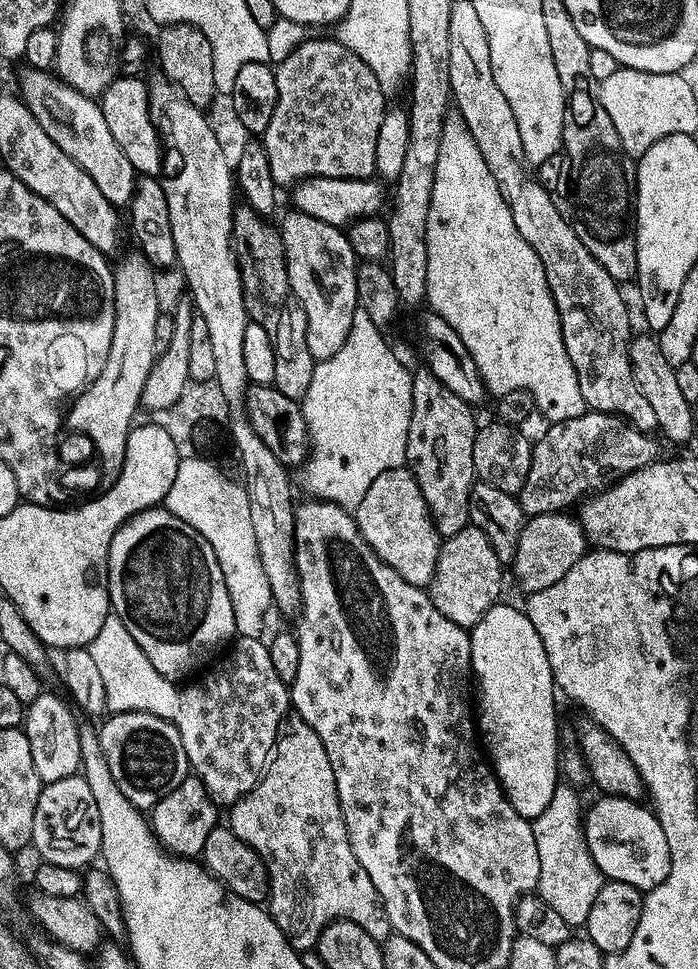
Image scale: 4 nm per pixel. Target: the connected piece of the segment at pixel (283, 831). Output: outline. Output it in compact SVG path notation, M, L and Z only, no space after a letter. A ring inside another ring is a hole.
M292 718L287 721L286 731L277 740L273 755L266 771L264 779L260 781L258 787L251 794L239 800L231 809L232 821L230 827L233 832L237 833L244 842L254 848L257 853L265 860L268 867L268 875L270 877L270 899L268 908L270 914L276 923L283 923L284 916L288 916L296 907L301 904L303 908L300 924L303 927L299 930L296 940L294 936L294 944L300 950L312 950L320 943L320 933L328 927L329 923L334 920L349 920L358 926L362 926L362 930L366 930L366 934L370 934L370 938L381 942L392 939L394 935L394 925L390 919L390 915L383 908L383 902L379 898L379 892L374 888L374 883L371 882L370 876L366 874L366 870L359 865L358 859L354 856L354 851L351 850L350 838L347 834L347 824L344 821L342 806L340 805L340 795L338 794L338 786L336 785L336 771L328 757L328 751L324 749L322 738L306 723L299 718ZM296 860L300 860L300 873L294 872L296 868Z

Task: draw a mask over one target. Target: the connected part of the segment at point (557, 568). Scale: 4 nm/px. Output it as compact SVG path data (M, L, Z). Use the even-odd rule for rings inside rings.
M552 512L548 516L533 516L525 523L516 560L510 565L524 594L545 592L558 586L558 582L589 555L590 545L583 526L575 515L568 515L572 514Z

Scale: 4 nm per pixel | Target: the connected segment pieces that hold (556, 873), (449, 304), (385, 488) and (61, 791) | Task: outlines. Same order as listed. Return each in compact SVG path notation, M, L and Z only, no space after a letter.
M567 786L556 793L554 802L532 825L534 838L538 842L538 854L542 858L542 878L538 896L545 900L547 907L558 918L569 922L587 921L590 906L594 906L598 894L603 890L606 877L596 865L596 859L588 849L586 820L580 816L580 800L576 792Z
M452 116L447 119L435 173L430 226L428 227L427 303L430 308L432 304L431 311L435 315L442 317L446 322L450 322L450 326L454 326L454 330L458 330L458 338L462 338L462 342L466 342L466 350L470 350L470 354L482 374L484 385L487 386L489 393L493 397L501 398L514 391L529 392L534 398L539 415L541 417L544 415L548 419L547 423L549 425L564 424L568 420L583 416L585 412L589 411L588 404L582 398L582 386L578 382L578 374L574 370L574 362L570 362L570 354L566 350L558 306L552 297L550 282L546 282L546 270L542 266L538 254L530 246L530 242L526 242L526 238L522 238L522 234L518 232L518 226L514 224L514 214L510 210L506 198L502 198L502 190L498 190L498 182L494 182L494 174L490 174L490 166L486 166L478 144L474 142L474 138L464 121L458 116Z
M407 467L382 474L366 490L366 498L362 498L362 506L355 509L354 515L362 538L382 563L406 578L410 586L429 587L439 564L442 538L436 533L426 498L422 498L422 490Z
M83 775L62 778L53 784L43 785L38 798L38 810L34 814L34 834L31 847L41 857L43 863L54 866L66 866L77 870L87 869L95 865L101 855L104 843L102 842L102 814L98 814L98 802L94 802L94 790L90 790L90 782Z

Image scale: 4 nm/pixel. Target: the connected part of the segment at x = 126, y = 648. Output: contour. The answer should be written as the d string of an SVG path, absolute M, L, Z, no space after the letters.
M109 615L106 626L102 626L102 634L98 634L98 638L94 638L90 645L90 651L102 674L102 681L105 682L108 707L113 713L145 712L171 721L178 714L180 688L158 674L158 670L154 670L150 658L146 658L138 642L130 638L130 630L126 630L126 626L116 615Z

